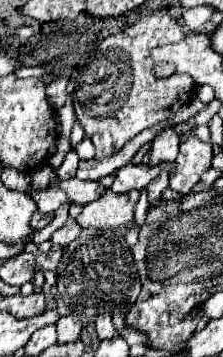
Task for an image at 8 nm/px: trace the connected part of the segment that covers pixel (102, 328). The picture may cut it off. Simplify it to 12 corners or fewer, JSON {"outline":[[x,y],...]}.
{"outline":[[97,318],[99,340],[117,336],[111,318]]}

